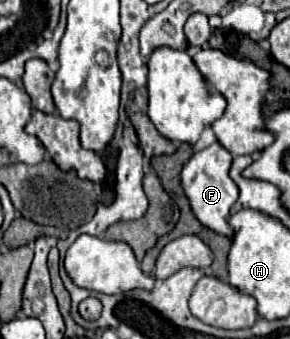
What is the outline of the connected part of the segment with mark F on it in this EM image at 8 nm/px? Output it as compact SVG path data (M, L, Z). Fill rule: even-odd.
M213 142L211 146L195 152L181 170L181 186L183 186L185 196L189 198L191 212L195 214L195 218L205 228L209 228L221 236L227 236L227 238L233 236L233 230L227 224L229 210L235 204L235 200L239 198L239 190L233 184L233 180L229 178L231 160L233 160L233 156L219 142Z

